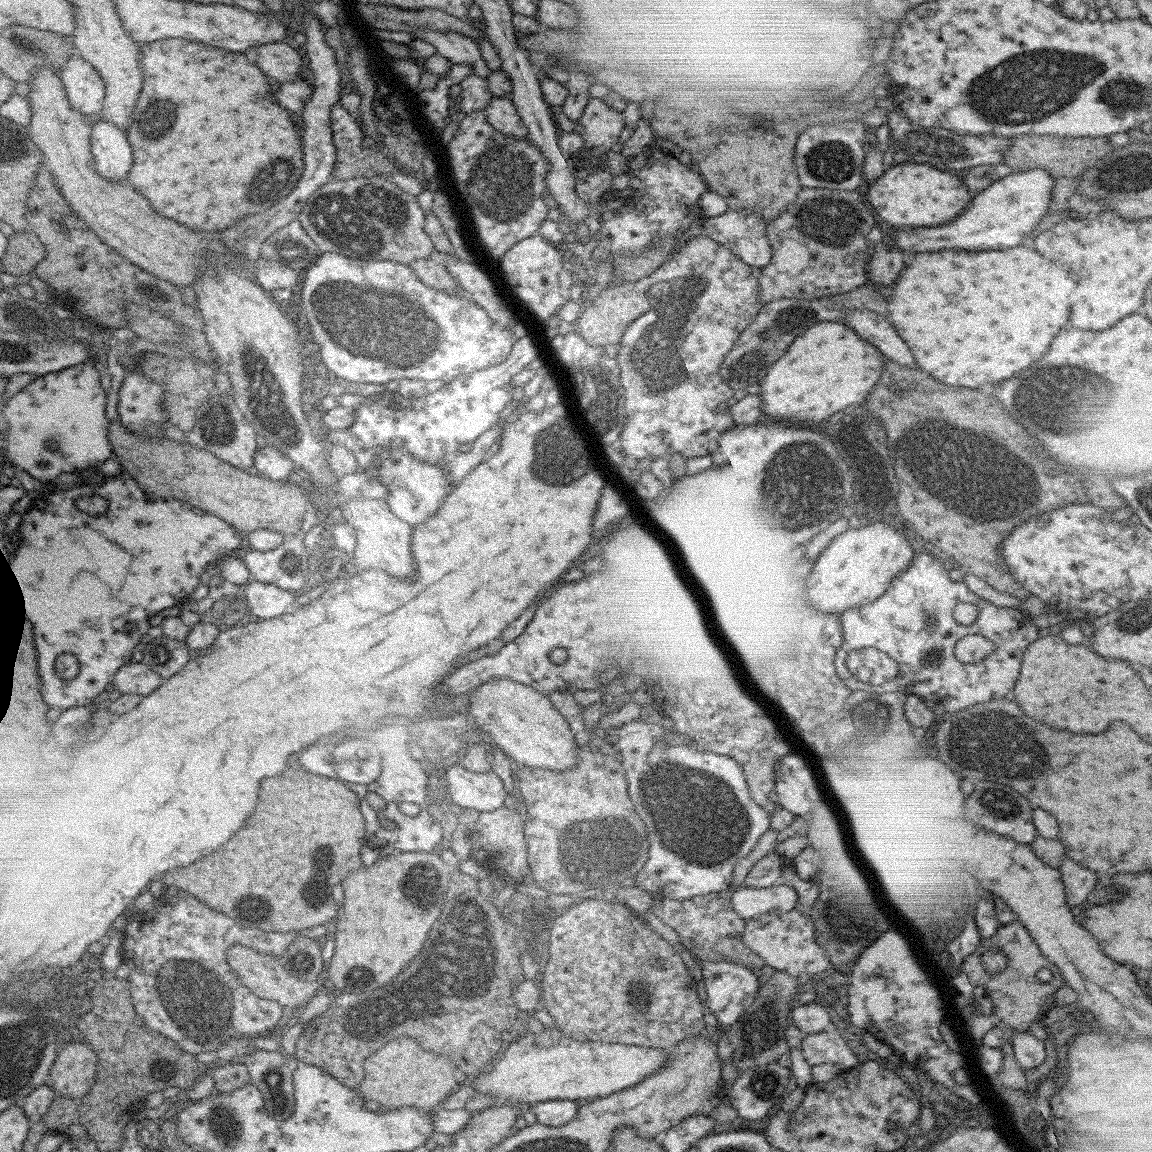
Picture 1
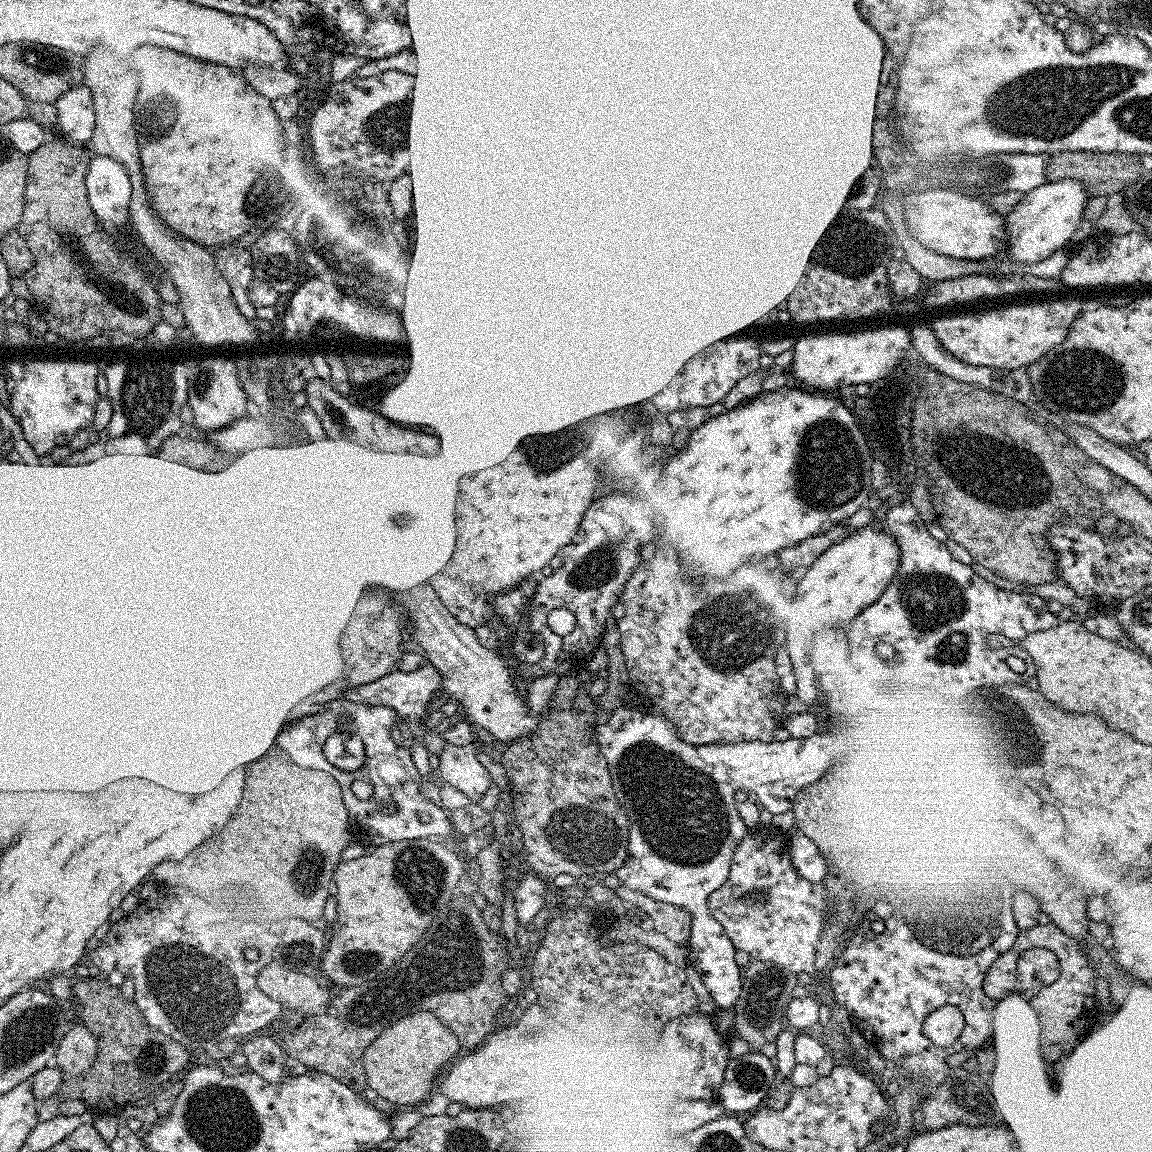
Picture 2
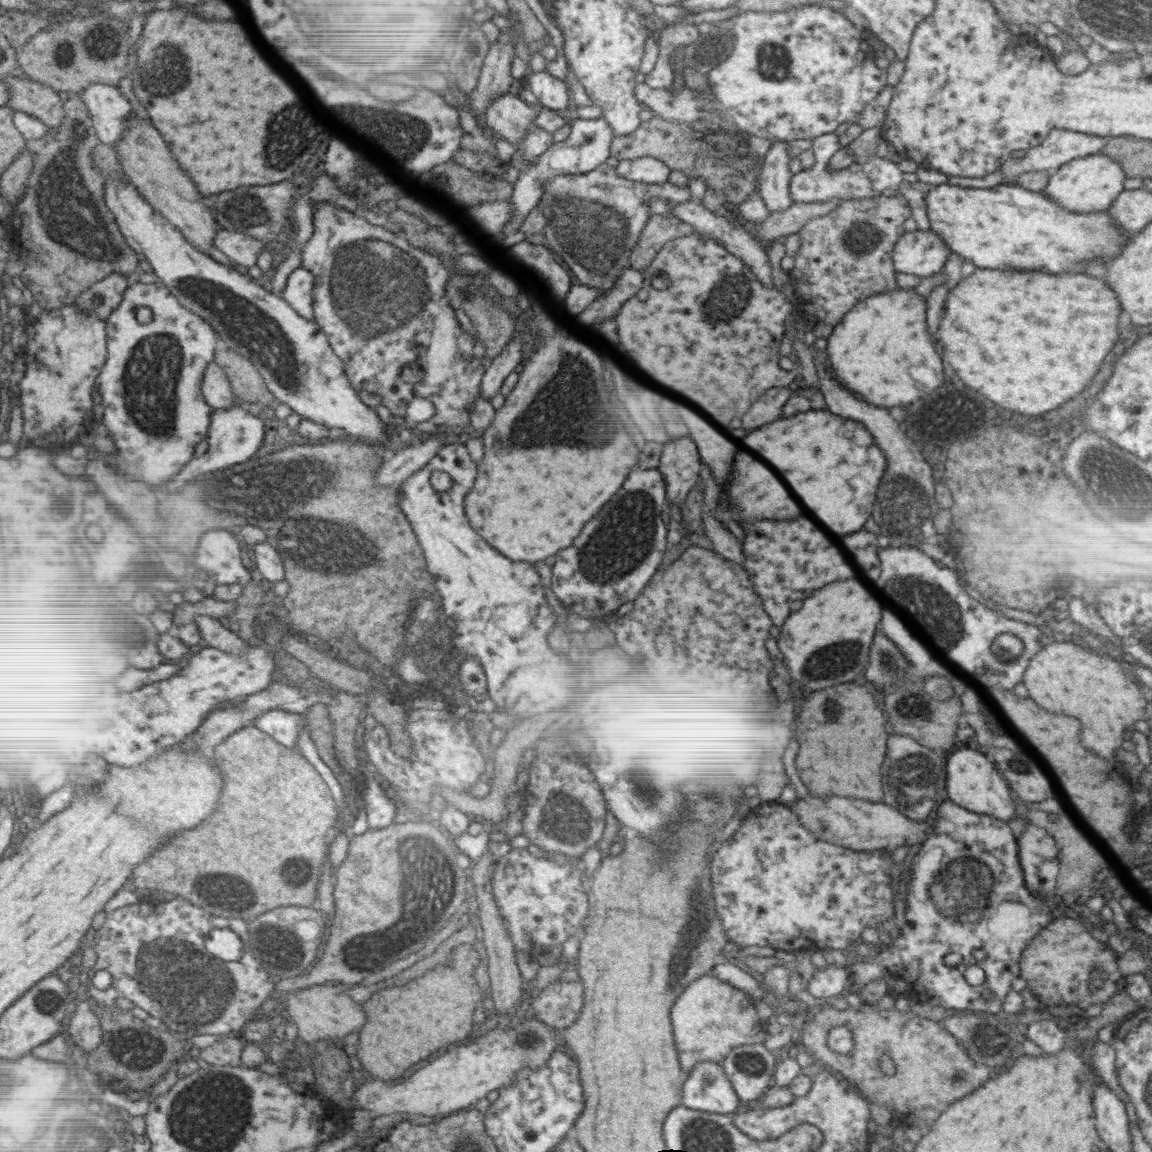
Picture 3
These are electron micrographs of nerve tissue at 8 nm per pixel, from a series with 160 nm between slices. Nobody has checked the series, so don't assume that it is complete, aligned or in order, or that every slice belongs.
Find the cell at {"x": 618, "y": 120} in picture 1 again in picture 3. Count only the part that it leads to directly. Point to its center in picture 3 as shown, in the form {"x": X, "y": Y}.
{"x": 602, "y": 41}

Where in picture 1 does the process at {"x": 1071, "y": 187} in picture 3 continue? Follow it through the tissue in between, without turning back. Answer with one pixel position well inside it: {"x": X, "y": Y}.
{"x": 1001, "y": 217}

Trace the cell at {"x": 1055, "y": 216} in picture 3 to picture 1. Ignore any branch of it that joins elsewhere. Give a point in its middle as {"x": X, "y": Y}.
{"x": 906, "y": 194}

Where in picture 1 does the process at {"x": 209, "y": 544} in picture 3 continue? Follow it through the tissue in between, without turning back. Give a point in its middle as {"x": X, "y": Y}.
{"x": 265, "y": 601}

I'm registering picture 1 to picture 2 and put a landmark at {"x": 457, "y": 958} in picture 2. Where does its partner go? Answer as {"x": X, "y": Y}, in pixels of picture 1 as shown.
{"x": 462, "y": 968}

